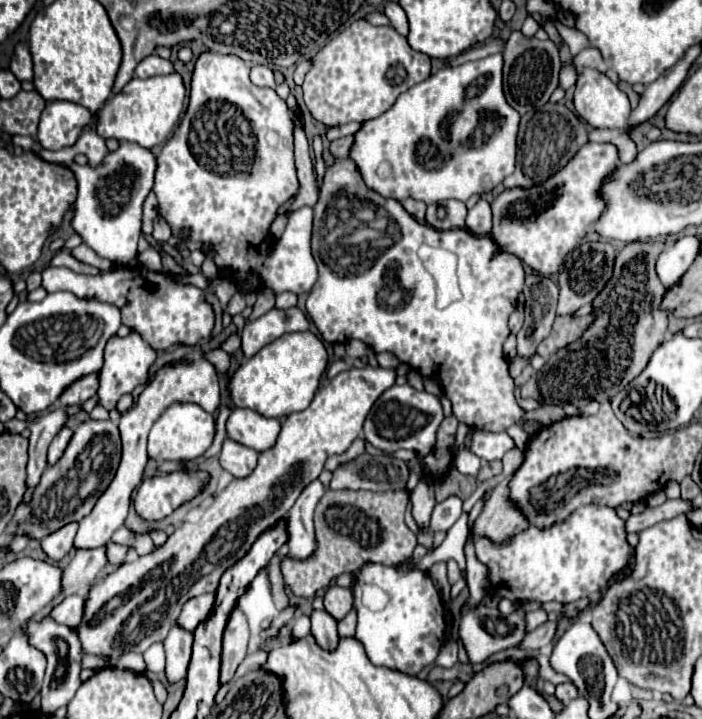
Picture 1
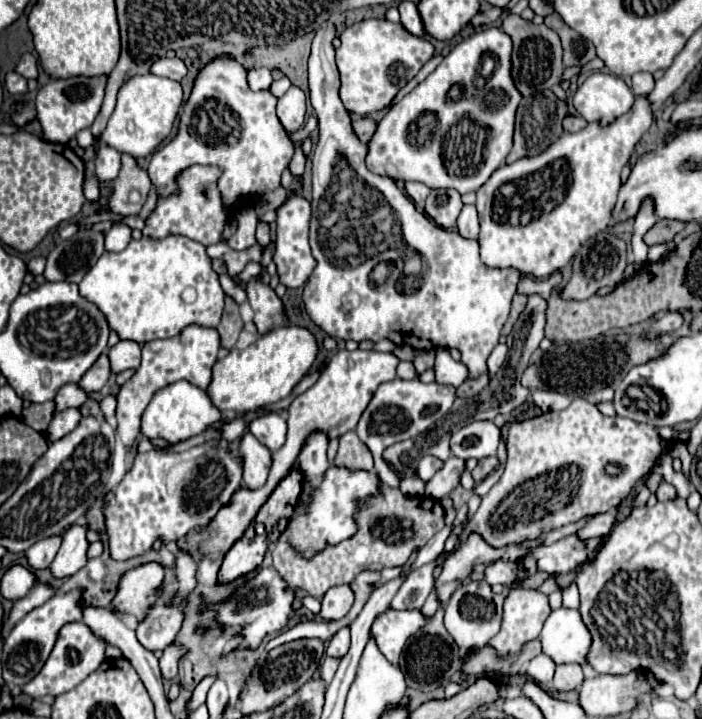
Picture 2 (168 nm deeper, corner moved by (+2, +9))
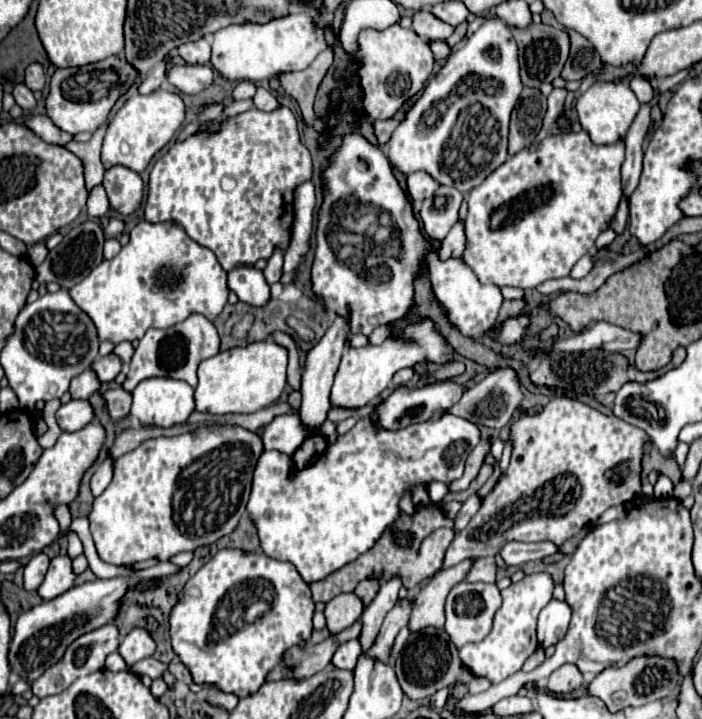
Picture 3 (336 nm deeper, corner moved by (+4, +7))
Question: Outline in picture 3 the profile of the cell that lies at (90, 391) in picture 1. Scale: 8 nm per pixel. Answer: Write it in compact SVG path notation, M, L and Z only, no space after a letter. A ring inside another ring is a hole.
M115 353L105 355L105 357L101 357L101 359L97 359L93 363L93 369L95 369L97 377L101 379L101 383L113 381L117 377L117 373L121 371L121 367L123 367L123 363L121 363L121 359L117 361L117 355Z

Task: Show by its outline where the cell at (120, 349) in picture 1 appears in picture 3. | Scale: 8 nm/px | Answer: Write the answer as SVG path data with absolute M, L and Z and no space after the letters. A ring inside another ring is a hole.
M129 341L119 343L119 345L115 345L115 351L113 351L113 353L117 353L117 355L123 359L123 365L127 367L129 361L131 361L131 357L133 357L133 345L131 345Z

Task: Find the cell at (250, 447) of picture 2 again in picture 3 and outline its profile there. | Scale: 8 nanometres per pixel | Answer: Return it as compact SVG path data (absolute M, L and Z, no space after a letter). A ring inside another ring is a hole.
M439 411L425 423L413 423L397 431L377 427L373 417L359 419L353 429L327 447L321 459L305 469L295 469L289 455L263 451L247 503L261 549L273 559L291 561L305 583L325 579L373 547L401 517L399 499L411 493L415 485L459 479L465 459L479 439L481 433L475 423Z

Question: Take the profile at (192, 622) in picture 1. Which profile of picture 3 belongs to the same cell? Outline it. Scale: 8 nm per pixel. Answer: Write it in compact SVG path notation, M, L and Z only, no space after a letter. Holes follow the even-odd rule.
M133 629L123 643L119 645L119 655L125 659L127 665L133 665L145 657L151 657L155 653L155 641L149 637L145 629Z

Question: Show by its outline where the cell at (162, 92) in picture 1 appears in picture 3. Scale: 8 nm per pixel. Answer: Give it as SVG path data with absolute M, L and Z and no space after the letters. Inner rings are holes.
M159 89L151 95L131 95L125 105L115 113L115 117L107 125L107 133L101 149L101 163L105 169L123 165L141 173L151 159L175 137L177 129L185 119L185 107L179 95L167 89Z

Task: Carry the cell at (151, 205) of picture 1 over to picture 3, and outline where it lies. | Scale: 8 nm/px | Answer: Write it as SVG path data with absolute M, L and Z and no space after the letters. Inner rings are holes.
M110 217L104 233L107 237L117 238L125 231L125 224L119 224L117 217Z

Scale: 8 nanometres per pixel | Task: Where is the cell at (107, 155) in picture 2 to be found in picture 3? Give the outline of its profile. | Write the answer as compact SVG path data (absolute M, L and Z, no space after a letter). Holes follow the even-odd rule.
M113 167L105 171L103 187L109 197L109 209L117 215L131 215L143 203L143 181L139 173L127 167Z

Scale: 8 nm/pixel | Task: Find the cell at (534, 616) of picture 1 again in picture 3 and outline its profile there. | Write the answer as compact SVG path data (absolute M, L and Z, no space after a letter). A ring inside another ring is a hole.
M533 573L521 579L519 583L513 583L511 587L503 589L503 605L493 617L493 627L489 635L479 643L469 643L459 651L461 661L473 675L481 675L489 679L491 683L501 683L509 675L517 673L525 659L539 647L537 643L537 615L539 611L551 601L553 595L553 579L549 573Z

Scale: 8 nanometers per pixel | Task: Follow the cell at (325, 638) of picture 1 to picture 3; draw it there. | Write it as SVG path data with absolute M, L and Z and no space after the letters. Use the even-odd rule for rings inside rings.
M353 639L353 641L347 641L343 643L337 653L333 655L333 665L339 667L339 669L353 669L357 659L361 655L361 645L359 645L359 639Z

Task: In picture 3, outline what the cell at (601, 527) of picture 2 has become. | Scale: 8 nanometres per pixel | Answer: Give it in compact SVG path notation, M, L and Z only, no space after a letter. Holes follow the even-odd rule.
M545 541L545 543L505 543L505 547L501 549L501 557L505 561L505 565L509 567L519 567L527 561L539 561L545 559L553 553L557 553L559 547Z

